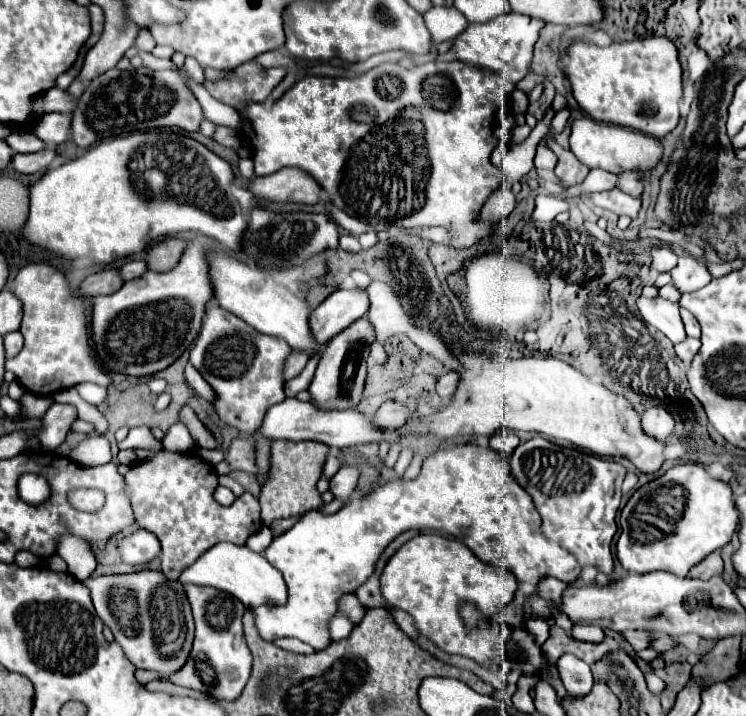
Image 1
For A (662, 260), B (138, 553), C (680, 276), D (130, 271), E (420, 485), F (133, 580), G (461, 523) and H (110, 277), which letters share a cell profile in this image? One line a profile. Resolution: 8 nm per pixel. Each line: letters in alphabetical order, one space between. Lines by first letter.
A
B
C
D
E G
F
H

